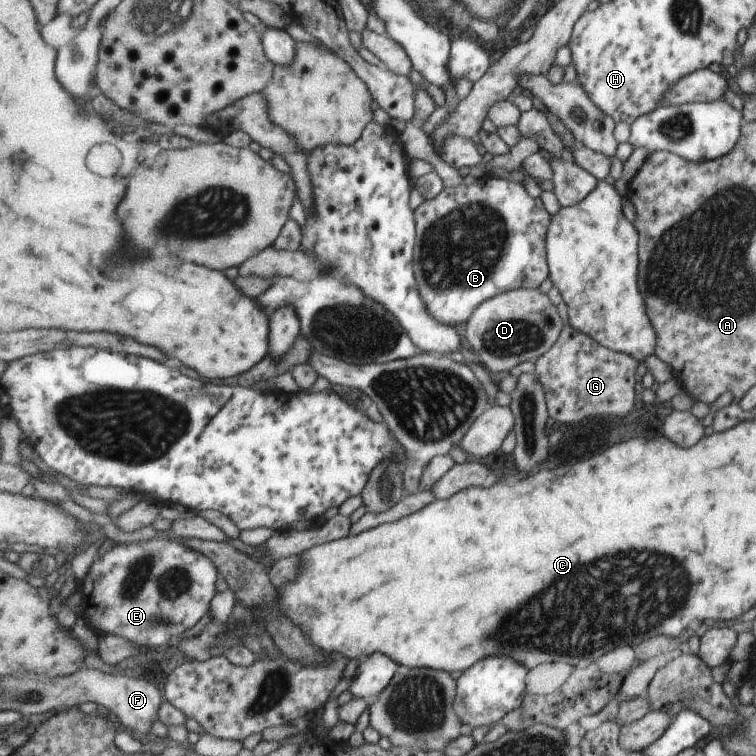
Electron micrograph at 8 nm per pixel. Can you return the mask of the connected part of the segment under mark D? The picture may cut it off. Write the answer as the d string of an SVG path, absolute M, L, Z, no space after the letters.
M516 288L484 300L479 307L476 307L476 310L469 315L466 333L463 336L474 351L477 363L489 372L501 373L501 370L511 370L517 364L533 363L539 359L556 342L560 331L570 325L569 320L565 320L565 316L561 316L561 308L557 308L557 304L553 304L553 300L549 300L549 296L545 292L540 292L538 289Z

